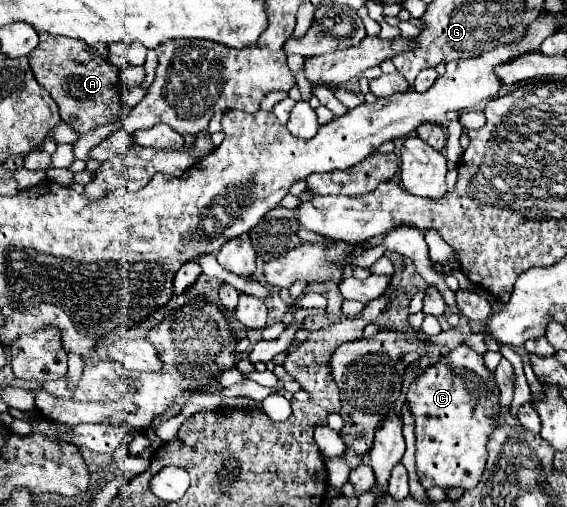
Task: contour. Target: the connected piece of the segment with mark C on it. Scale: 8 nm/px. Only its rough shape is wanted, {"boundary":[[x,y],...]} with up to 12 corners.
{"boundary":[[456,346],[414,378],[416,472],[472,490],[500,418],[484,356]]}

